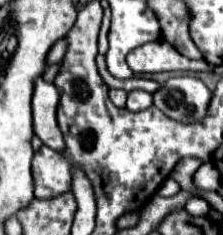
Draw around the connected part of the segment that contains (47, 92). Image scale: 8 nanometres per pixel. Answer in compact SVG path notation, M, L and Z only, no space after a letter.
M42 76L34 80L32 112L34 112L34 132L36 136L52 150L62 152L66 148L62 132L56 122L56 108L60 94L52 82L46 82Z

